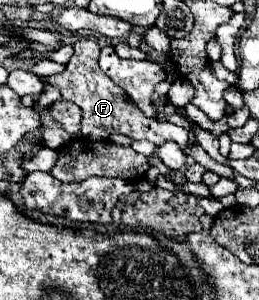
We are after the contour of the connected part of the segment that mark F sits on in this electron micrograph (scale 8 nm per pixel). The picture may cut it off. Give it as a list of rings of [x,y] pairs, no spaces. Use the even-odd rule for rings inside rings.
[[[81,37],[73,45],[73,49],[75,49],[75,53],[73,53],[71,61],[65,65],[65,71],[47,77],[47,83],[57,87],[65,99],[69,99],[69,101],[73,101],[75,105],[81,107],[81,111],[83,111],[81,135],[83,137],[89,137],[91,141],[107,141],[107,137],[111,133],[123,133],[123,135],[129,135],[129,137],[139,139],[139,141],[147,139],[155,145],[163,145],[167,139],[171,139],[179,147],[187,147],[187,153],[191,157],[195,157],[195,161],[201,163],[205,169],[217,173],[219,177],[233,179],[233,171],[229,167],[213,161],[197,143],[189,145],[187,129],[183,129],[179,125],[173,125],[173,123],[165,123],[165,121],[145,117],[137,109],[137,105],[133,105],[133,101],[129,101],[129,97],[125,97],[125,93],[121,89],[117,89],[117,85],[113,85],[113,81],[109,81],[109,77],[105,77],[105,73],[101,73],[101,69],[97,65],[97,57],[99,57],[101,47],[93,37]]]

